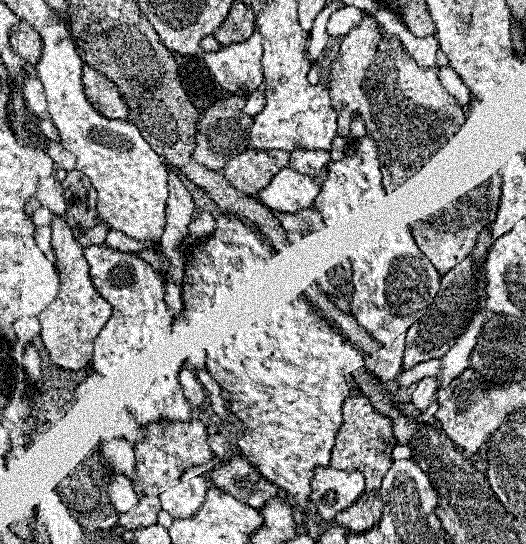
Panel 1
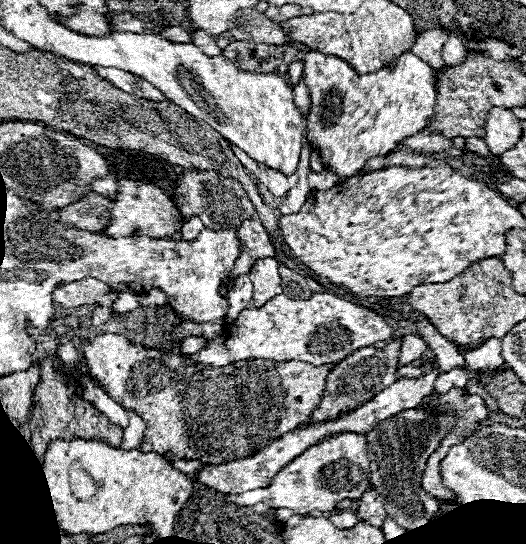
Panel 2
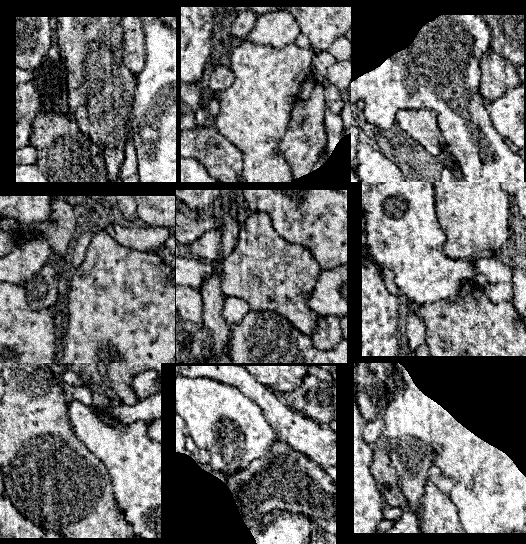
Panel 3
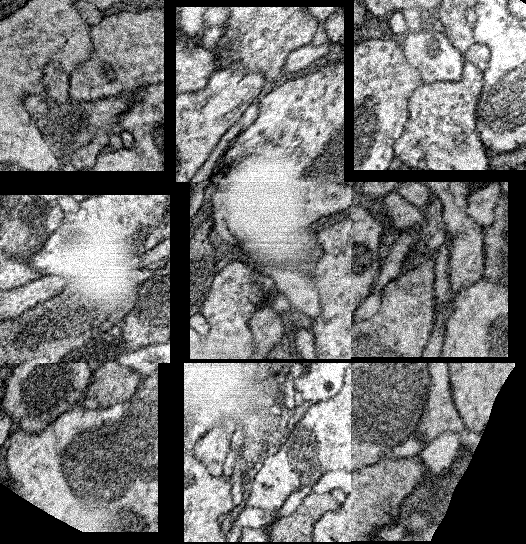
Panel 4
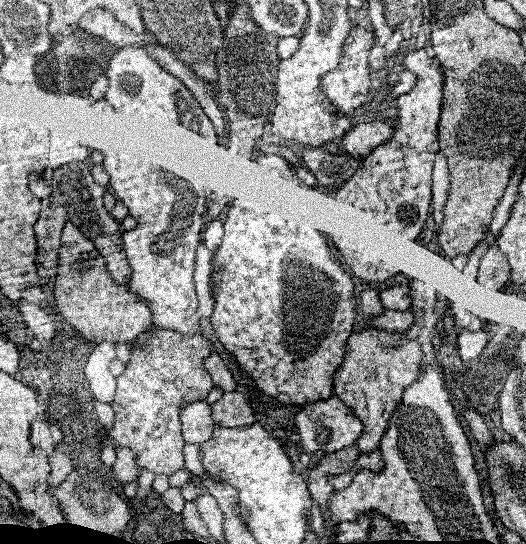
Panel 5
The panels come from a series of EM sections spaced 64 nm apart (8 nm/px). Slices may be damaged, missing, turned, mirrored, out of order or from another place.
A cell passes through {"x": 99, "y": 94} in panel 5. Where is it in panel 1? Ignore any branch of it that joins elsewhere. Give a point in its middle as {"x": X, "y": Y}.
{"x": 47, "y": 127}

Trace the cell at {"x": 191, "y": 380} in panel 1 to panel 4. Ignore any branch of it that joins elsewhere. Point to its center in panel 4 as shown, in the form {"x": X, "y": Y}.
{"x": 302, "y": 56}

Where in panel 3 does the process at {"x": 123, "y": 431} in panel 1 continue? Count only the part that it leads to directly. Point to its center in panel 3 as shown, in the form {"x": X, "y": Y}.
{"x": 493, "y": 269}

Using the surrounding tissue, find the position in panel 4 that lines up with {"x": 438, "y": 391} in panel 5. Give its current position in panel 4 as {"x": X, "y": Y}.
{"x": 500, "y": 149}

